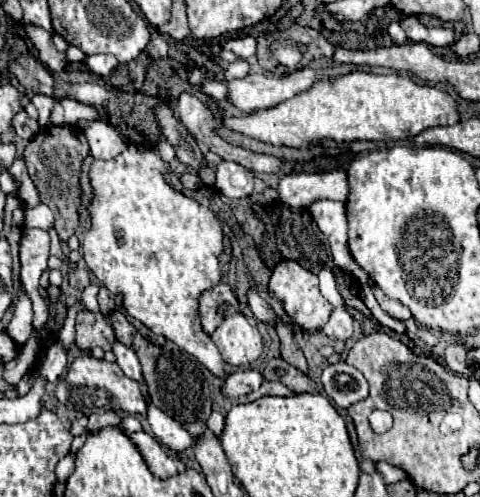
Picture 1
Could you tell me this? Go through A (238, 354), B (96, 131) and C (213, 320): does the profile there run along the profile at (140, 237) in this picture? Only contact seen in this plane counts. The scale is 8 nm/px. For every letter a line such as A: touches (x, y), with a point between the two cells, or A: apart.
A: touches (217, 349)
B: touches (113, 156)
C: touches (198, 307)

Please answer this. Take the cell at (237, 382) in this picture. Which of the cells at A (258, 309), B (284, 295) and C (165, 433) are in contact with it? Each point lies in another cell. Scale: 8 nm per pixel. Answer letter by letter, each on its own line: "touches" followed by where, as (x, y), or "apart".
A: apart
B: apart
C: apart

